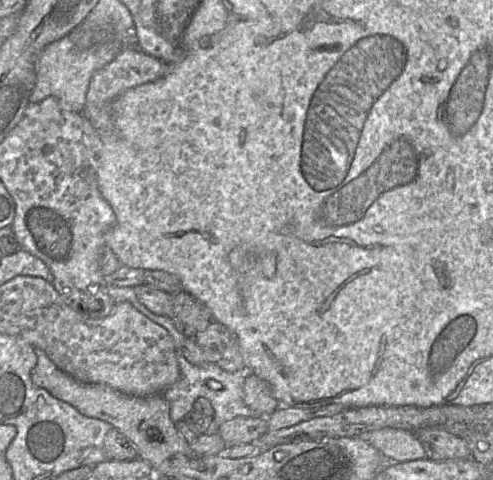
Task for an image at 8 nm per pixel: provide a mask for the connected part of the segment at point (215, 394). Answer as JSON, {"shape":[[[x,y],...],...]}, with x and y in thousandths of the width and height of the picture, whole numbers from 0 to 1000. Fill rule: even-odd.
{"shape":[[[298,648],[294,658],[341,690],[355,713],[361,731],[359,746],[365,785],[351,802],[343,804],[333,815],[333,825],[343,840],[345,871],[355,883],[369,875],[379,860],[391,854],[394,838],[404,827],[422,831],[434,854],[432,875],[418,904],[440,900],[442,892],[452,881],[471,875],[481,867],[511,867],[507,850],[495,835],[497,775],[465,775],[430,756],[414,756],[410,760],[387,758],[367,740],[367,729],[371,713],[377,706],[391,702],[377,702],[373,696],[365,694],[345,660],[318,656],[310,650],[300,652]]]}

